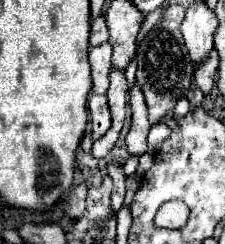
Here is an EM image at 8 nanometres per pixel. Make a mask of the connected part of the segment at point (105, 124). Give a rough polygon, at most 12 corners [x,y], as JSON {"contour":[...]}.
{"contour":[[92,94],[88,112],[92,138],[96,140],[110,128],[106,96]]}

